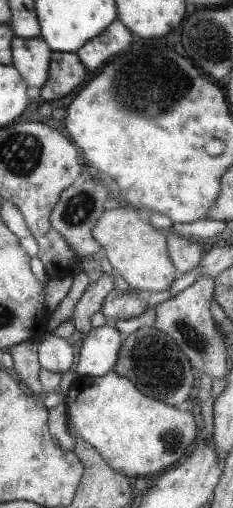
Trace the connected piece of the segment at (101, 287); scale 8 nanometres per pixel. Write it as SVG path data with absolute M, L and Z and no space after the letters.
M102 274L98 281L88 284L82 297L76 301L70 320L74 325L74 329L81 334L80 340L84 339L92 330L90 317L96 314L96 311L101 306L101 302L106 298L106 294L114 290L113 280L113 276Z

